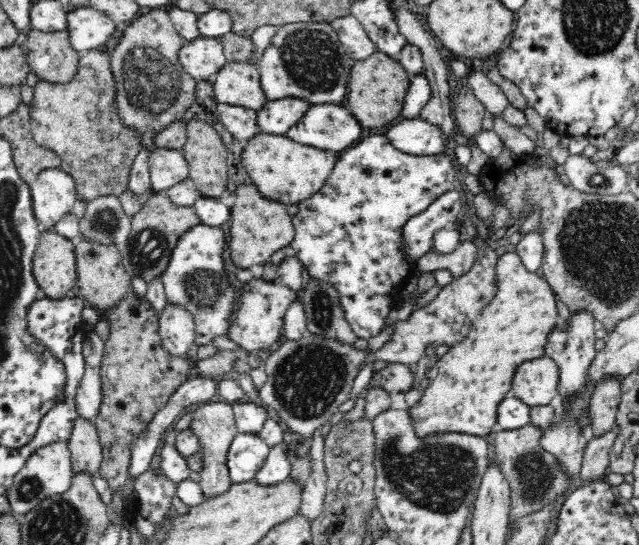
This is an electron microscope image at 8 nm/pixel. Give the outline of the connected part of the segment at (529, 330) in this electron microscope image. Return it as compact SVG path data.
M515 251L507 252L497 258L494 284L496 292L471 322L471 329L465 335L465 339L457 341L437 360L434 380L427 388L422 389L422 396L407 409L408 418L418 439L439 433L464 433L475 437L490 434L491 428L496 423L498 405L503 398L511 394L511 380L517 366L524 361L545 356L547 337L557 324L557 319L559 320L555 308L555 293L546 279L525 269L519 254Z

